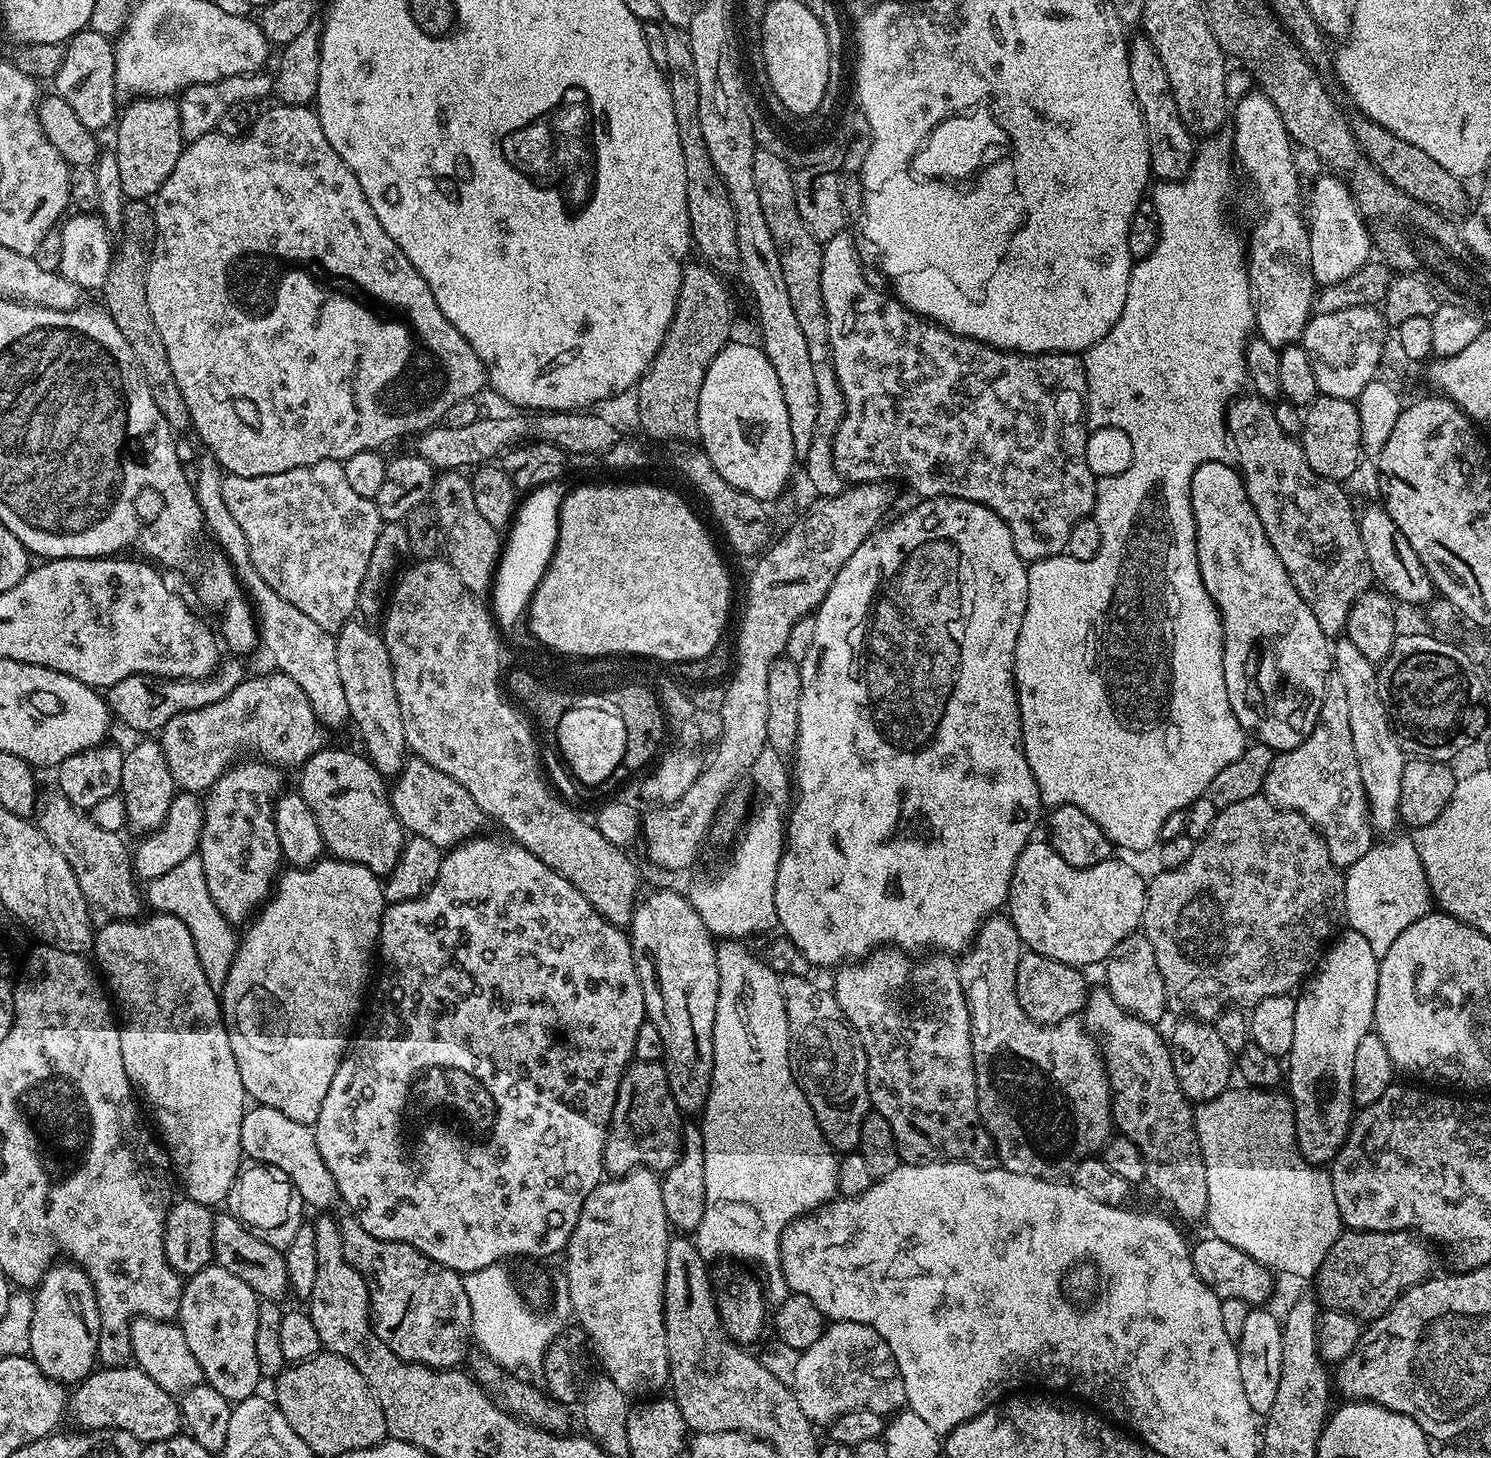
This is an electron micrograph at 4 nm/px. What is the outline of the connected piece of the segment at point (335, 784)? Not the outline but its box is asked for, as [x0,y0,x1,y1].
[298,746,406,878]

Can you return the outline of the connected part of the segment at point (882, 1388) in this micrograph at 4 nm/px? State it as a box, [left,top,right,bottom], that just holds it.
[790,1322,906,1426]

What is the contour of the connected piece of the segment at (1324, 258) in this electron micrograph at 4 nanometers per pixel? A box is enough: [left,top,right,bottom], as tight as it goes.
[1308,175,1374,286]

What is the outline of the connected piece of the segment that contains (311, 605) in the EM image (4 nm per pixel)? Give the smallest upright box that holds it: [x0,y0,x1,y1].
[222,460,382,634]

